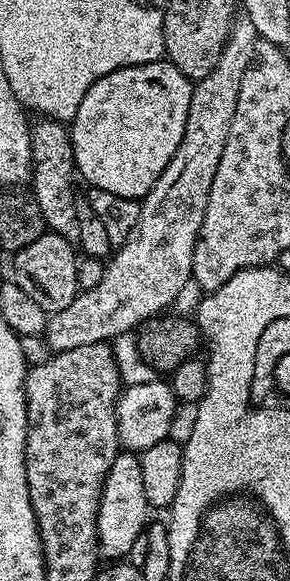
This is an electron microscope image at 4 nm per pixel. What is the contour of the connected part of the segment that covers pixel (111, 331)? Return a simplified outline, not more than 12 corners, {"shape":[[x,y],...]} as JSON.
{"shape":[[233,28],[183,142],[50,353],[132,333],[190,287],[207,194],[258,39]]}

